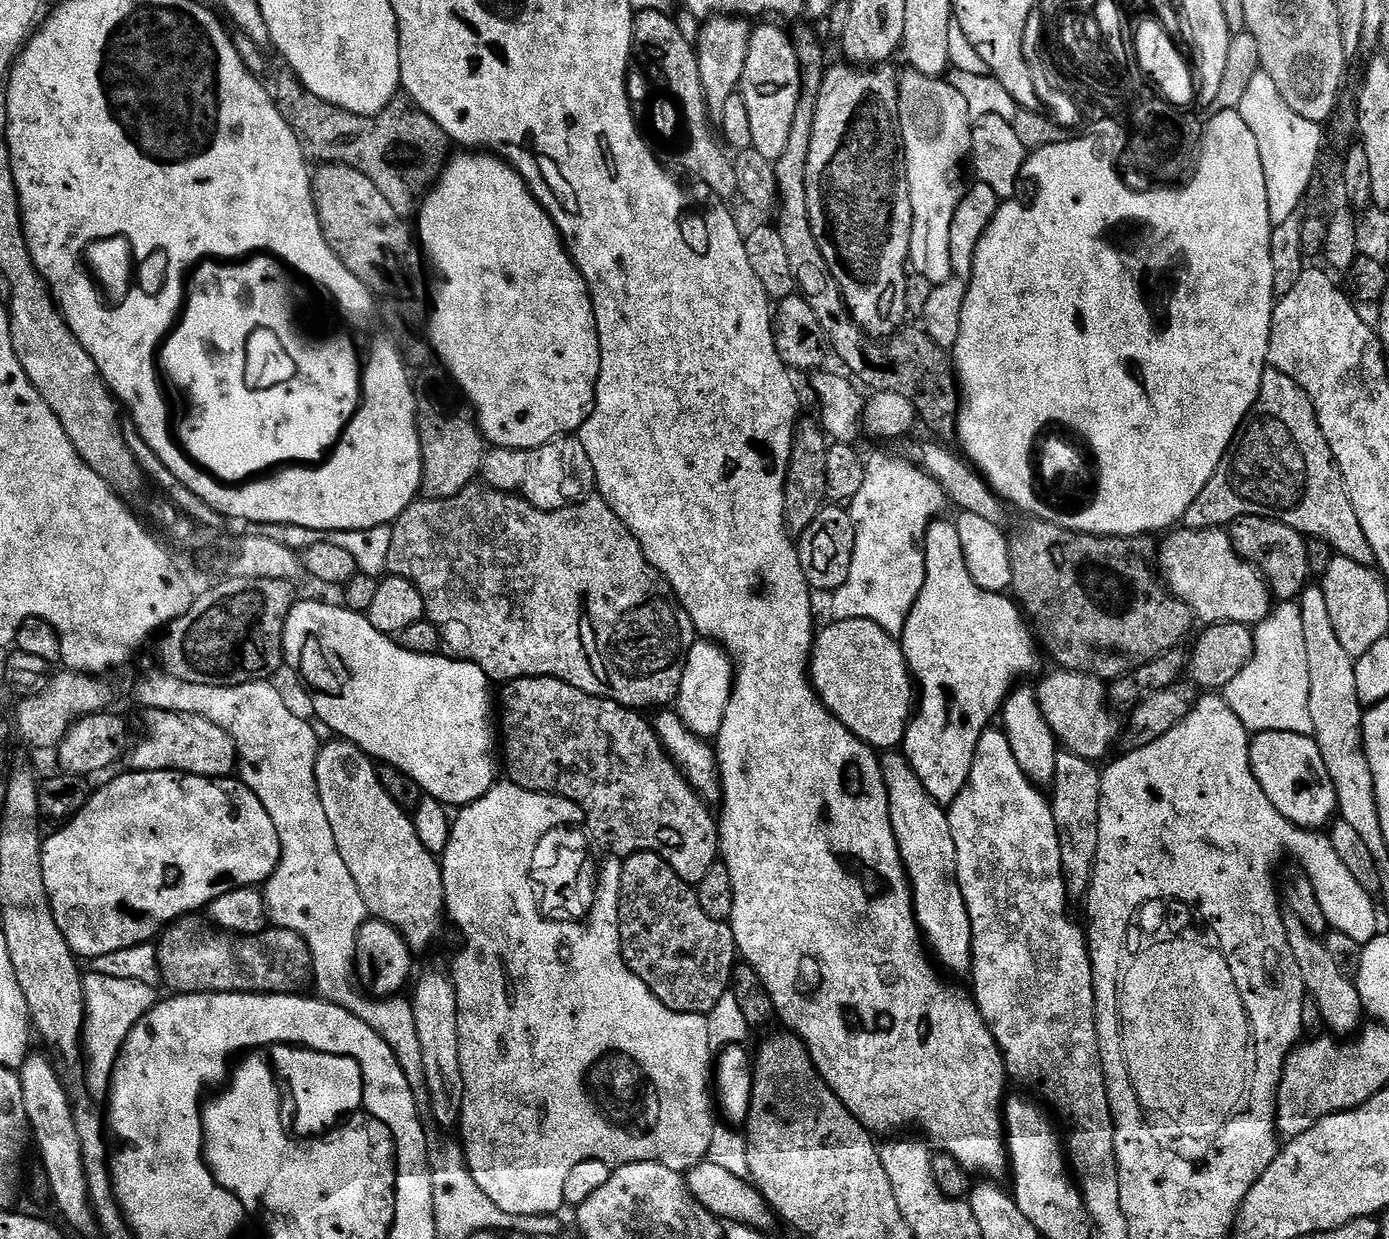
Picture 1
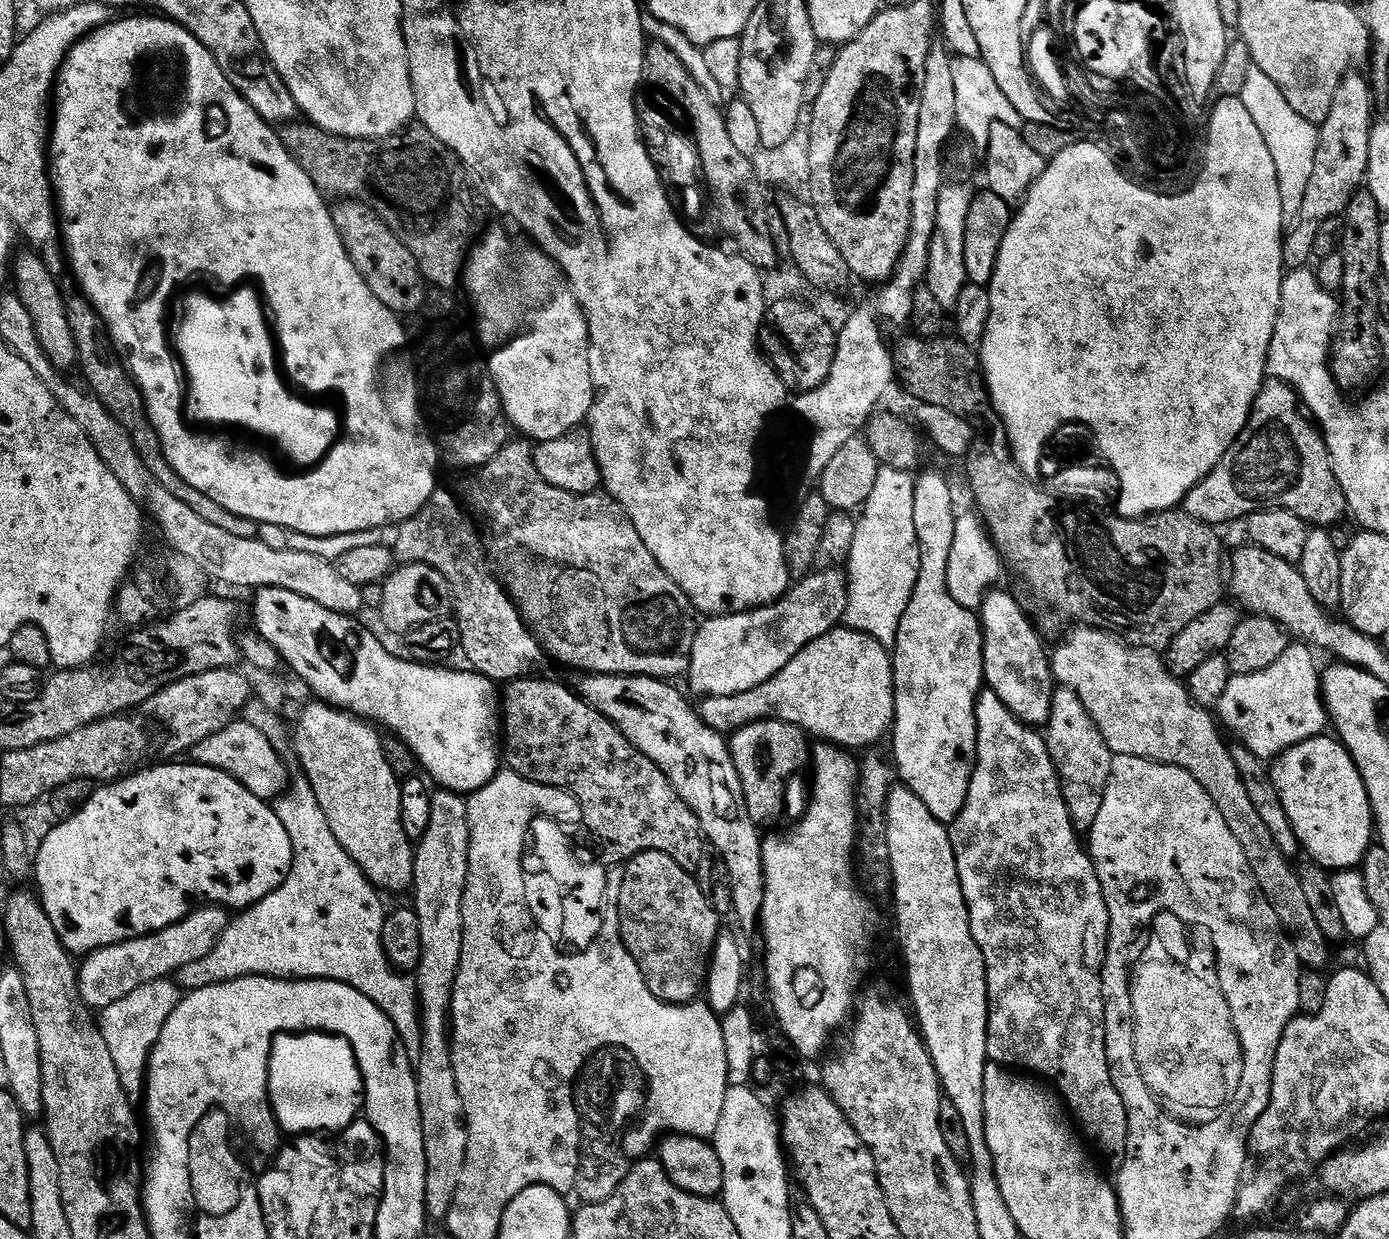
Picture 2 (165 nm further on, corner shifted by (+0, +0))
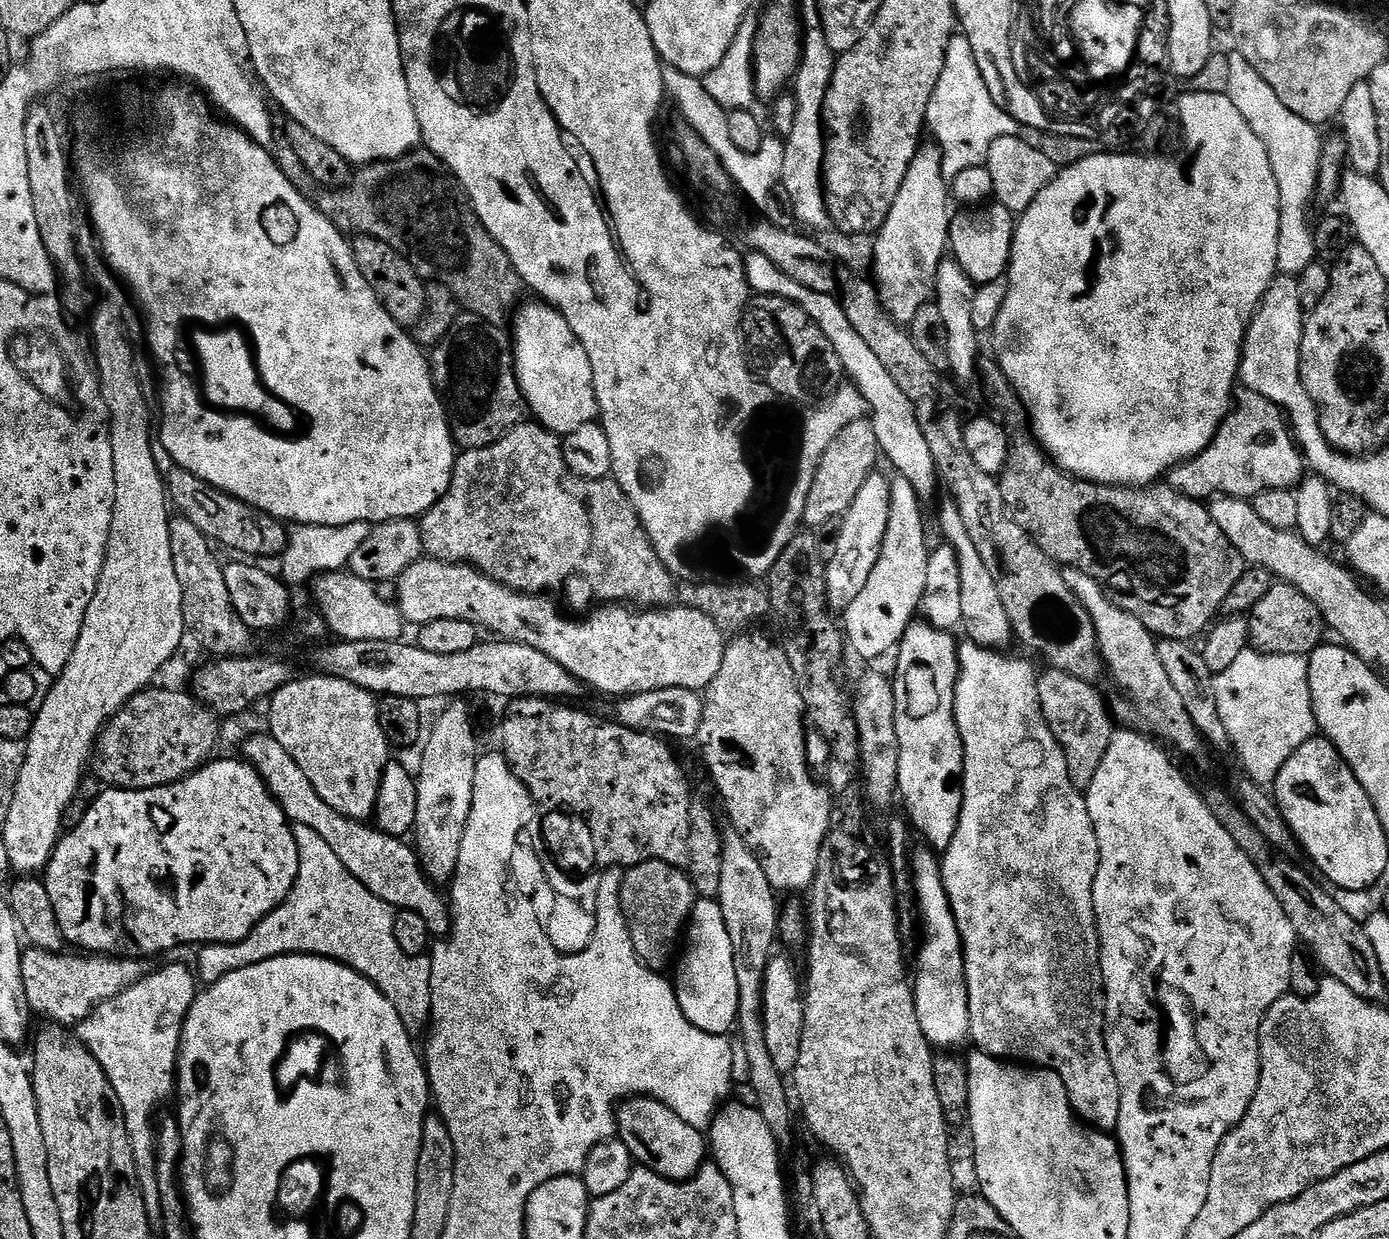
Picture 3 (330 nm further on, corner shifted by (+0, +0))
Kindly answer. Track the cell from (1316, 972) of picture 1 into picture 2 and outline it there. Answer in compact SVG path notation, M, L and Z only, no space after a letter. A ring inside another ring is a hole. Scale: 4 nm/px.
M1091 626L1073 627L1064 638L1065 640L1050 652L1053 681L1059 687L1074 690L1074 694L1082 700L1082 706L1094 720L1094 726L1098 726L1113 756L1129 756L1178 766L1190 773L1198 782L1198 786L1202 786L1202 790L1210 794L1210 802L1218 806L1218 814L1222 814L1222 822L1226 822L1226 826L1230 826L1230 834L1238 838L1238 846L1242 846L1242 854L1246 854L1246 862L1250 866L1252 876L1256 879L1260 893L1264 895L1266 903L1272 907L1272 915L1276 917L1277 924L1287 934L1301 965L1305 969L1323 969L1323 964L1328 960L1330 943L1323 936L1321 927L1318 926L1317 919L1314 918L1313 911L1306 902L1305 892L1302 890L1293 861L1284 856L1282 850L1278 850L1278 845L1274 843L1274 834L1270 834L1269 828L1262 823L1258 810L1246 794L1246 782L1242 782L1242 774L1238 774L1238 766L1234 766L1232 749L1227 743L1224 745L1224 740L1220 737L1222 728L1217 717L1209 709L1202 708L1192 701L1185 681L1168 671L1168 665L1159 651L1143 646L1131 648L1124 641L1127 639L1123 635Z

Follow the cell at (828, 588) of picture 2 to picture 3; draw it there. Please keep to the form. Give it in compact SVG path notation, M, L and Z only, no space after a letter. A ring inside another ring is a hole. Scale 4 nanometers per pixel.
M873 474L866 478L862 490L858 490L858 498L850 506L850 510L842 517L842 534L838 534L838 551L834 558L827 561L826 594L828 606L833 613L842 614L854 603L854 598L862 594L866 581L880 557L882 542L886 538L886 526L890 522L890 490L889 477Z

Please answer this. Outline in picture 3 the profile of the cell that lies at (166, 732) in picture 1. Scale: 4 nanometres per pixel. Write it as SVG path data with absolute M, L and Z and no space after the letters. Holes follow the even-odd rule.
M271 734L250 735L242 744L242 756L251 764L266 782L273 798L282 806L293 825L310 826L310 830L318 830L322 834L326 846L342 858L342 866L374 894L374 898L382 898L394 910L417 912L426 921L426 930L430 930L433 938L447 938L452 934L452 910L439 887L433 884L420 865L420 857L411 843L399 836L388 836L379 828L368 822L352 820L349 816L338 814L334 806L322 802L318 790L302 774L298 762L282 750L282 742L278 742Z

